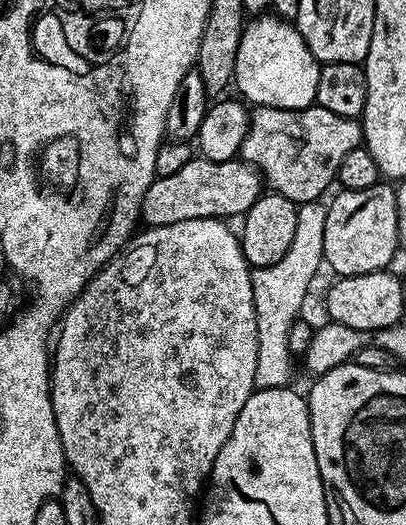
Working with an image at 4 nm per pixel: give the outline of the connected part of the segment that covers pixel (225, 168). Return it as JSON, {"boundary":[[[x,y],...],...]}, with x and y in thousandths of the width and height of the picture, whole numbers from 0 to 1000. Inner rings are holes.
{"boundary":[[[473,297],[466,312],[416,335],[389,335],[369,350],[347,381],[342,411],[355,432],[446,427],[446,419],[569,413],[606,408],[650,368],[653,349],[635,324],[596,305],[537,309],[498,297]]]}

